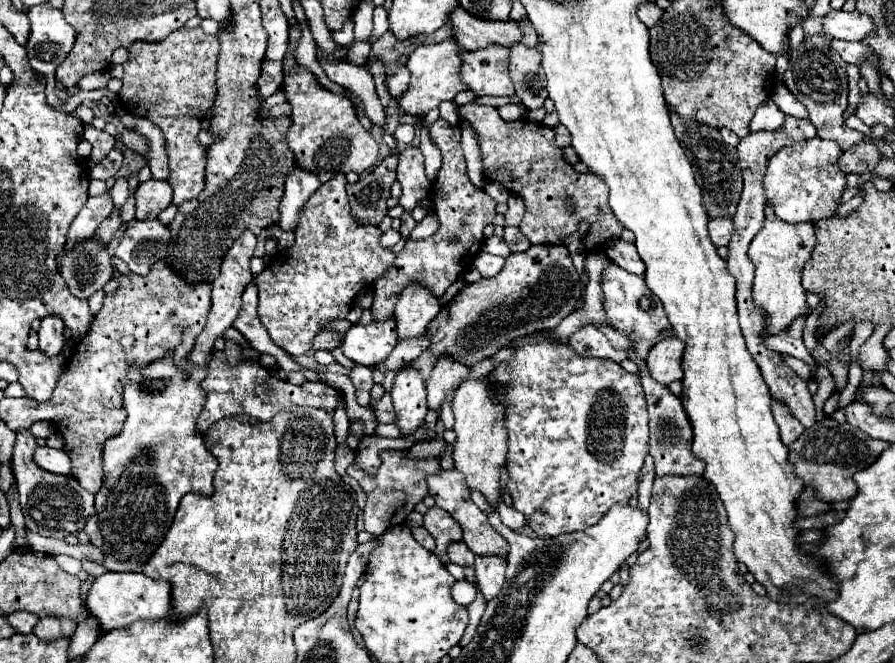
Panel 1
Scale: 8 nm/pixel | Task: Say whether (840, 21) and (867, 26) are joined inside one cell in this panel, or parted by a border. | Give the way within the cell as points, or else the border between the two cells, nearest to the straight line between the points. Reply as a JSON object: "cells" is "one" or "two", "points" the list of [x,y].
{"cells":"one","points":[[854,23]]}

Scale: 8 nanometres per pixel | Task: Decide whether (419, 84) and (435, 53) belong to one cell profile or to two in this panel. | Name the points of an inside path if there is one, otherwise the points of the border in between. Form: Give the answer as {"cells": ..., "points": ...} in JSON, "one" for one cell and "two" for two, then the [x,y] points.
{"cells":"one","points":[[421,82]]}

